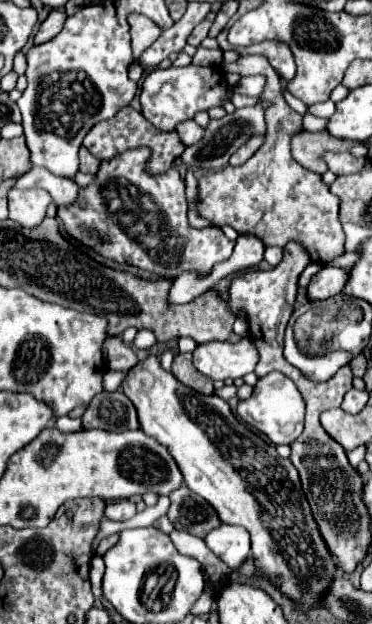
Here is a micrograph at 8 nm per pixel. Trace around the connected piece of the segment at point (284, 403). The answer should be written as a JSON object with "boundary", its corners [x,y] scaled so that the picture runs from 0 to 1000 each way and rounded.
{"boundary":[[[731,595],[694,607],[672,639],[640,646],[640,665],[656,678],[683,681],[694,691],[704,691],[737,713],[747,713],[747,710],[774,713],[790,707],[790,700],[801,700],[812,694],[817,652],[823,652],[817,639],[812,639],[806,627],[796,623],[796,617],[753,595]]]}

